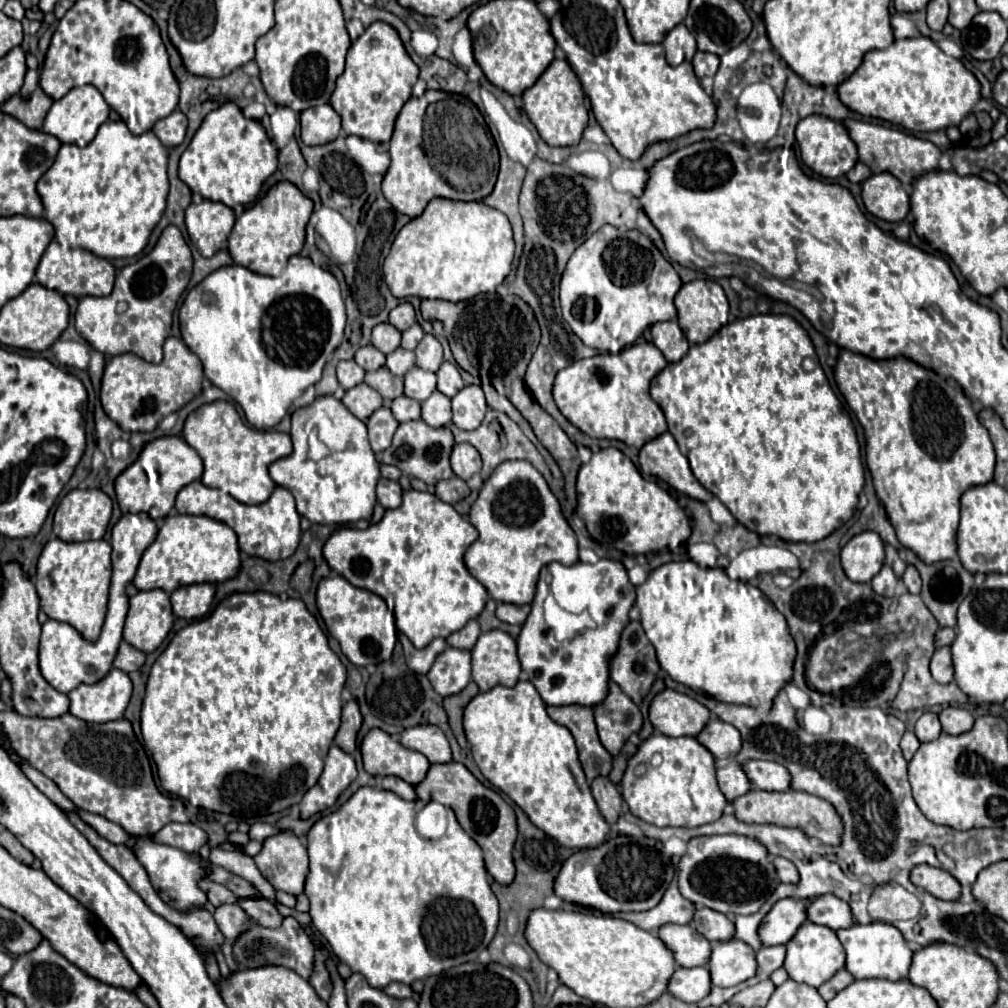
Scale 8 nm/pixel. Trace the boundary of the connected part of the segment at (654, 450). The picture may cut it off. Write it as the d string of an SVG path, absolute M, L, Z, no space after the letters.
M668 431L642 445L640 467L644 473L650 473L650 475L666 481L668 485L672 485L680 493L686 493L694 499L706 501L712 497L696 481L696 477L690 471L688 459L678 451L678 445Z

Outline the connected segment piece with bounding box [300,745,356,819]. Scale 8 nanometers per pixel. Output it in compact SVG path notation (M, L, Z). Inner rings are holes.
M332 745L326 757L324 771L318 779L318 783L302 797L300 811L302 817L310 817L312 813L318 813L332 805L338 795L356 779L356 763L354 759L342 751L340 747Z

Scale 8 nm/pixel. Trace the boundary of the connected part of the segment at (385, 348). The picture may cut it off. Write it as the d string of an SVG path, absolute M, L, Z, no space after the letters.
M380 323L372 329L370 343L382 353L392 353L396 347L400 347L400 331L390 323Z

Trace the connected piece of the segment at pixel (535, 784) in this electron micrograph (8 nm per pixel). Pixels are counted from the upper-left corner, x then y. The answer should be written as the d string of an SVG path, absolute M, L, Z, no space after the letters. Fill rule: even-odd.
M518 681L514 687L496 685L490 691L478 693L464 709L464 731L474 761L482 775L494 787L504 791L530 817L530 821L538 829L542 829L562 847L568 849L594 849L608 839L610 825L602 817L590 793L590 785L578 761L574 737L572 733L568 733L568 729L564 729L564 725L558 725L548 717L546 705L530 681Z

